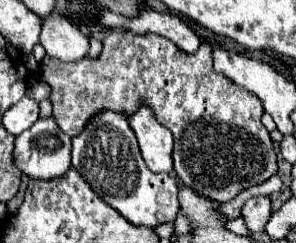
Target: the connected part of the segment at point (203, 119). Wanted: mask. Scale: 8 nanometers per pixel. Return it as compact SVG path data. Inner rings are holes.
M115 31L105 37L103 53L97 61L85 57L83 61L63 63L53 57L45 57L41 61L41 79L51 85L53 119L69 137L81 133L83 125L99 109L119 107L125 111L125 115L131 115L139 103L149 105L157 119L173 133L173 139L179 145L179 151L173 151L173 167L177 177L181 177L181 181L199 195L217 203L231 201L247 187L259 185L277 175L277 155L273 151L271 135L261 123L263 105L259 97L237 87L233 81L213 69L213 49L207 43L201 43L195 53L185 53L173 41L155 33L135 35L131 31Z

